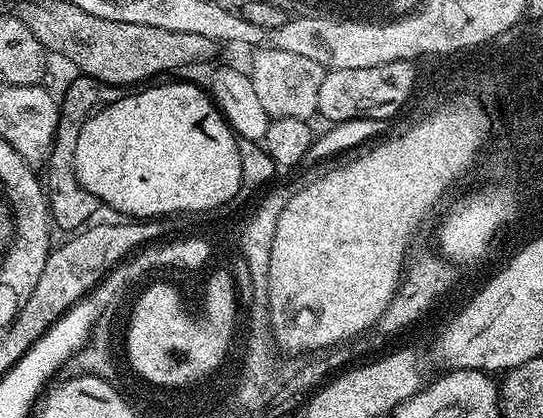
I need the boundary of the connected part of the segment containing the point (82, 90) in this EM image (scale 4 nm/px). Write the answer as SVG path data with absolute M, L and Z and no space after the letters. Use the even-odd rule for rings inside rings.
M81 74L76 81L70 83L69 89L59 101L60 117L56 127L56 138L52 142L52 152L46 161L48 173L42 176L42 184L46 189L46 203L51 223L67 234L83 229L101 205L99 198L90 194L78 182L74 171L74 146L78 142L78 134L93 112L106 104L118 102L125 94L125 89L121 85L107 84L93 76Z

